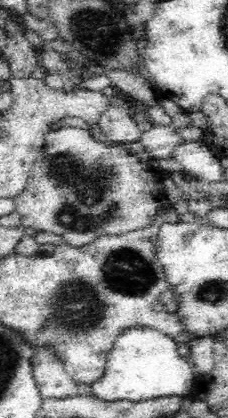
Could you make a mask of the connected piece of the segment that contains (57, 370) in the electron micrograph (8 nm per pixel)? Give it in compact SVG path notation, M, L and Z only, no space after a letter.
M39 349L31 356L32 376L38 394L43 398L68 398L79 395L79 384L66 373L63 363L48 349Z

